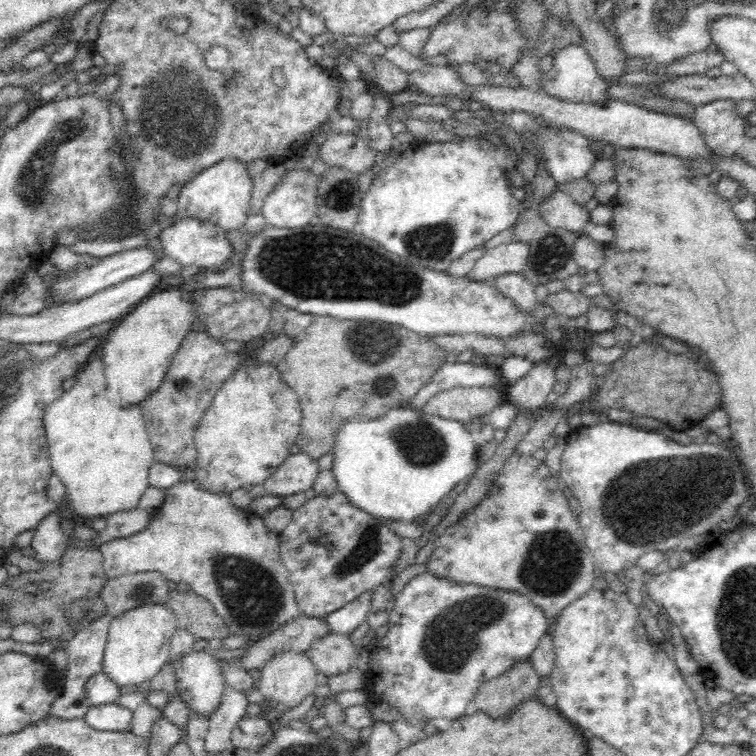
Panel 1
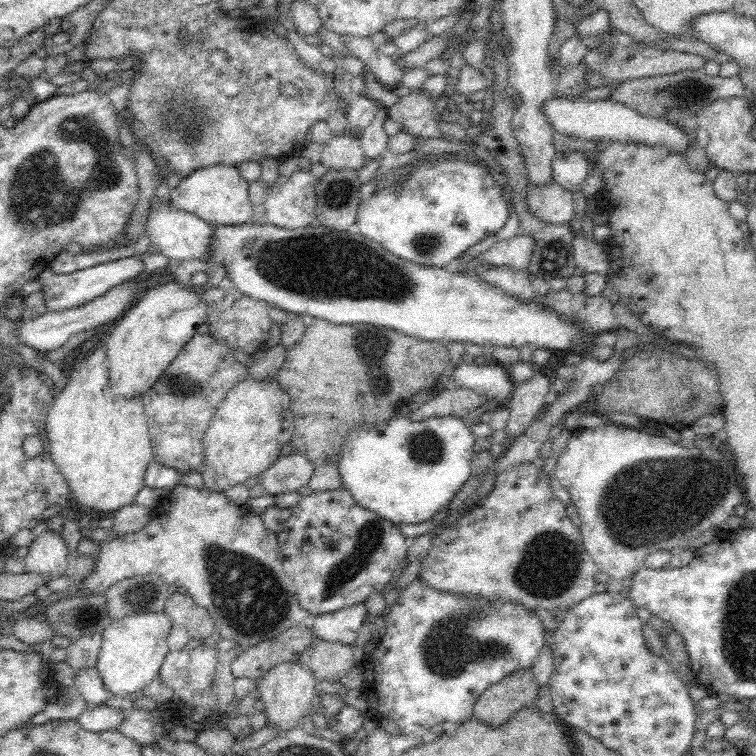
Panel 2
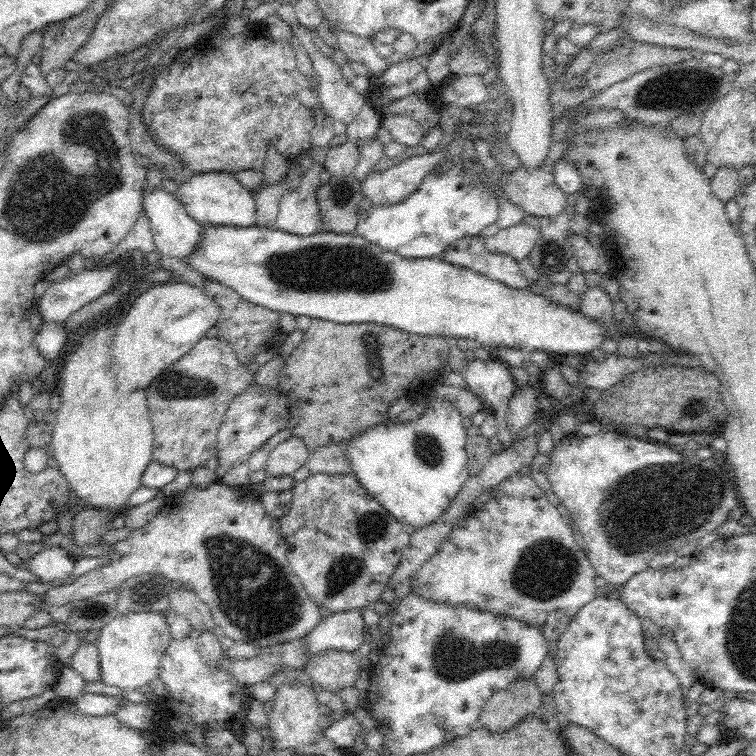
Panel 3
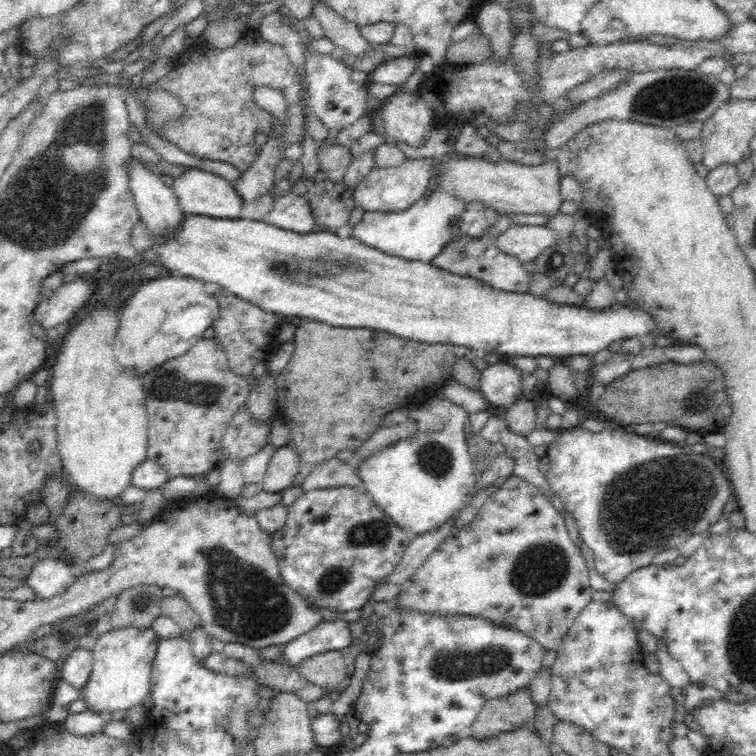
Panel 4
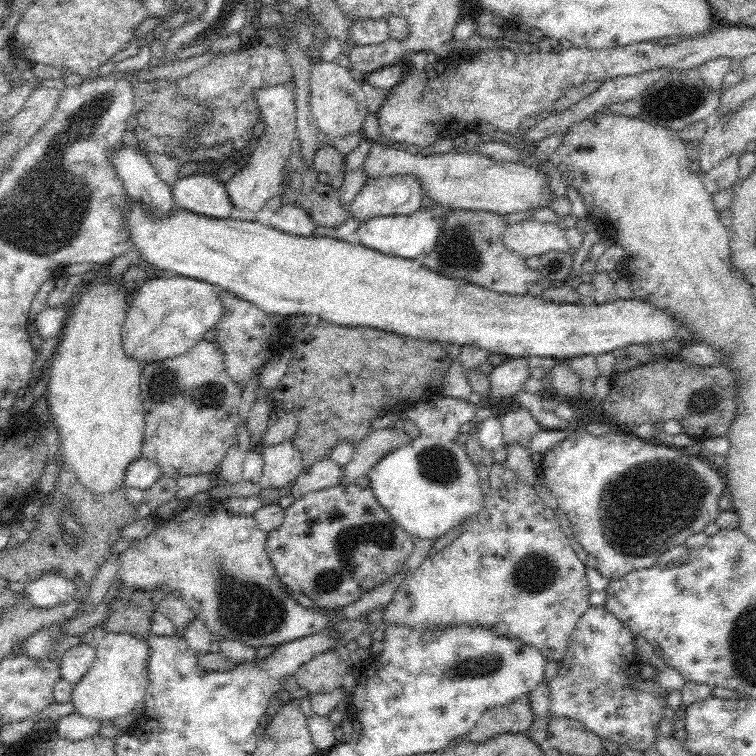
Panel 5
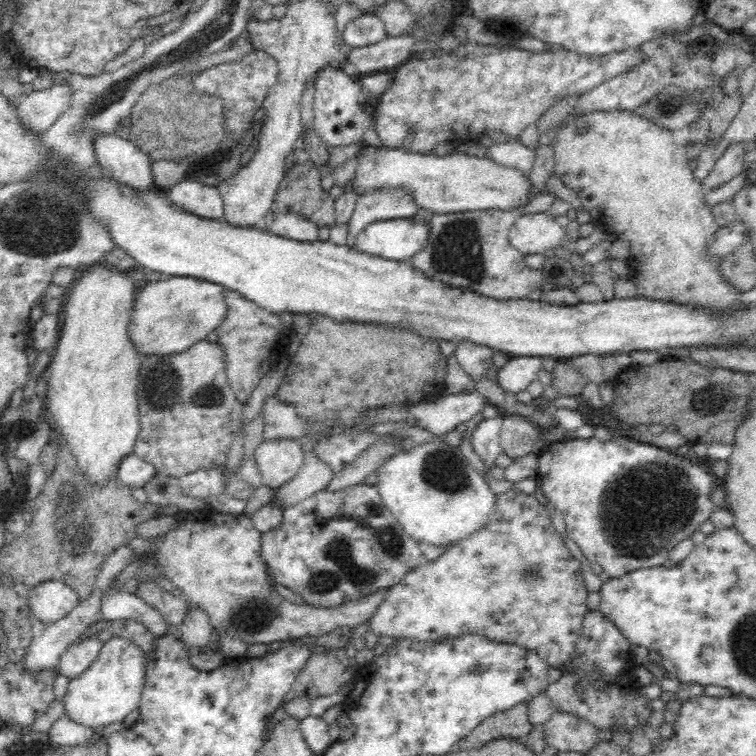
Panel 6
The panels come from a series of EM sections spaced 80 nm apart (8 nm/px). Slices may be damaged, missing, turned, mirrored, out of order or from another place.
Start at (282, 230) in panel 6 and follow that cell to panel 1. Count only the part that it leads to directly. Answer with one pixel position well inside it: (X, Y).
(291, 205)

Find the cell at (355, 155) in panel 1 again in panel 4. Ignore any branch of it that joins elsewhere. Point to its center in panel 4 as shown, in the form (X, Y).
(334, 160)

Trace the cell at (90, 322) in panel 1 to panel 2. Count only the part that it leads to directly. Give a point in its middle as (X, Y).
(48, 333)

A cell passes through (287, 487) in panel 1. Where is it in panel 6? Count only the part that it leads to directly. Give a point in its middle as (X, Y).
(278, 461)

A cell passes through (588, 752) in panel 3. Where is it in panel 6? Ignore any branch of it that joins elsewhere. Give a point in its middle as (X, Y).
(565, 731)

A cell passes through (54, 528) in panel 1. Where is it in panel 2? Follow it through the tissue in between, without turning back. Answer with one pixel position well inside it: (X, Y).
(48, 556)

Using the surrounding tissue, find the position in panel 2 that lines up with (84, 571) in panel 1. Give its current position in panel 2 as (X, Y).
(84, 571)

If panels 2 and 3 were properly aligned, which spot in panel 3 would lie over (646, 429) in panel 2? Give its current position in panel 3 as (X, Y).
(646, 435)

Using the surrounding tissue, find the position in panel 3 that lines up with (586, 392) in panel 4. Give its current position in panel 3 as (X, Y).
(583, 396)

